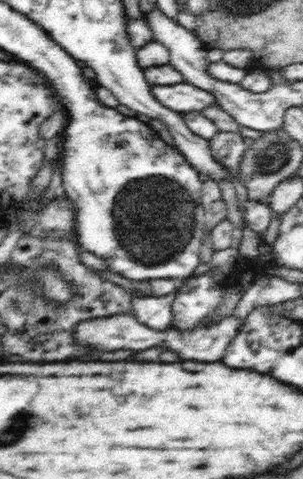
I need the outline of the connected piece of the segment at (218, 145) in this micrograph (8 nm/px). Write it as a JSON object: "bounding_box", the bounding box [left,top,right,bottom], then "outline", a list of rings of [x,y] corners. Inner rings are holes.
{"bounding_box":[208,132,250,177],"outline":[[[217,132],[217,135],[214,135],[208,142],[210,143],[213,159],[229,172],[229,176],[236,177],[239,174],[239,166],[243,154],[250,148],[245,144],[244,137],[237,132]]]}

